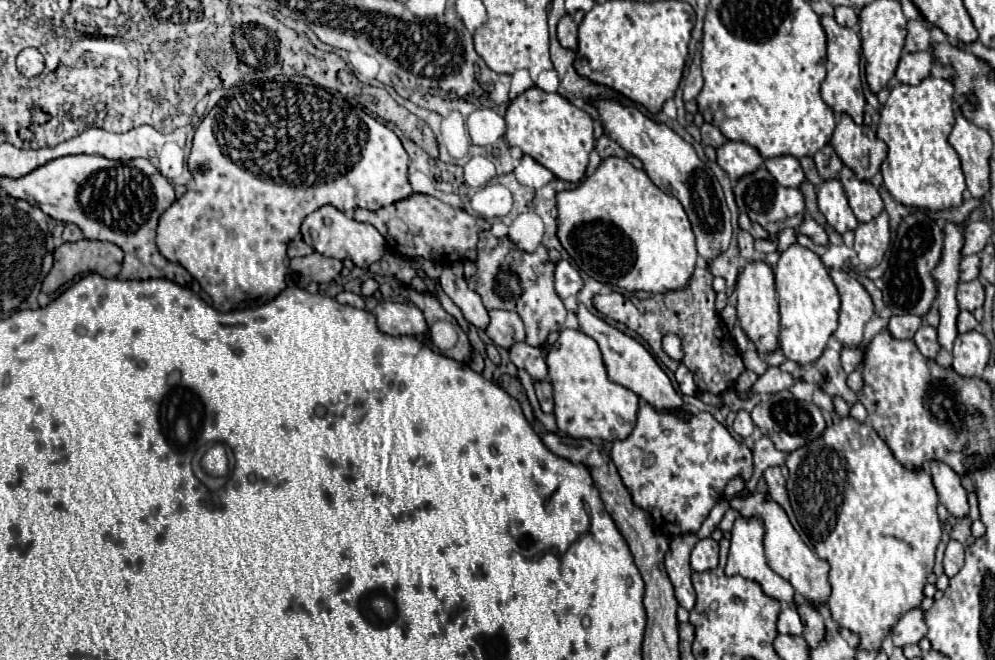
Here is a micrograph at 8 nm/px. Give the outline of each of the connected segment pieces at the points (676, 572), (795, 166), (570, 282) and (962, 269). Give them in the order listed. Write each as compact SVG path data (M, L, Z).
M681 534L673 536L669 550L665 554L665 570L673 582L675 588L675 598L679 604L687 610L695 606L695 590L691 584L691 566L689 566L689 554L693 546L697 544L695 534Z
M793 156L769 158L769 160L765 160L765 168L775 176L775 180L777 180L781 186L799 188L801 182L805 182L803 168L799 166L799 160L793 158Z
M559 260L555 264L555 292L559 294L559 298L569 298L575 296L583 286L583 280L579 276L579 272L567 262L567 260Z
M963 256L959 264L959 278L961 282L975 280L979 276L979 256Z

